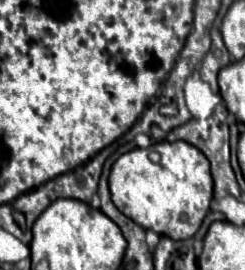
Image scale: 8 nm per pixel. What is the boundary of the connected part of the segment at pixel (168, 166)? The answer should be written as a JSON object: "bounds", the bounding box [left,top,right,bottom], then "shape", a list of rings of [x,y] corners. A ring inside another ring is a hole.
{"bounds":[109,142,213,240],"shape":[[[159,142],[151,148],[135,148],[123,154],[111,168],[109,188],[113,204],[121,214],[137,222],[141,228],[153,230],[159,236],[169,236],[171,240],[191,238],[209,212],[213,198],[209,162],[187,142]],[[151,150],[161,154],[157,164],[149,160]]]}

